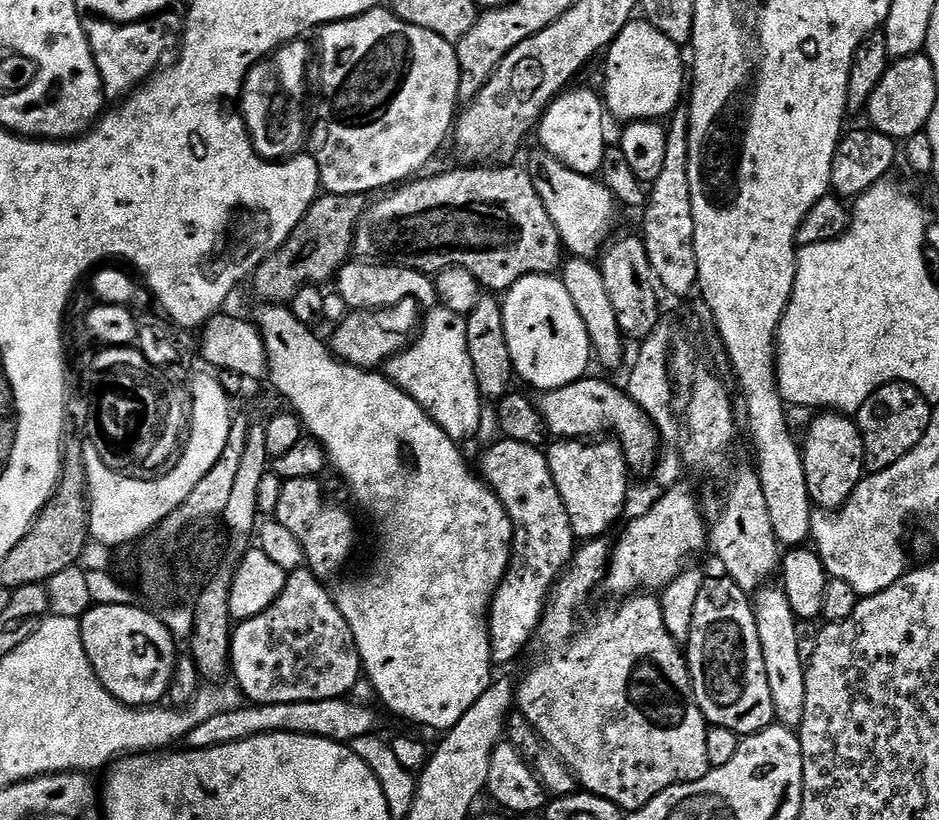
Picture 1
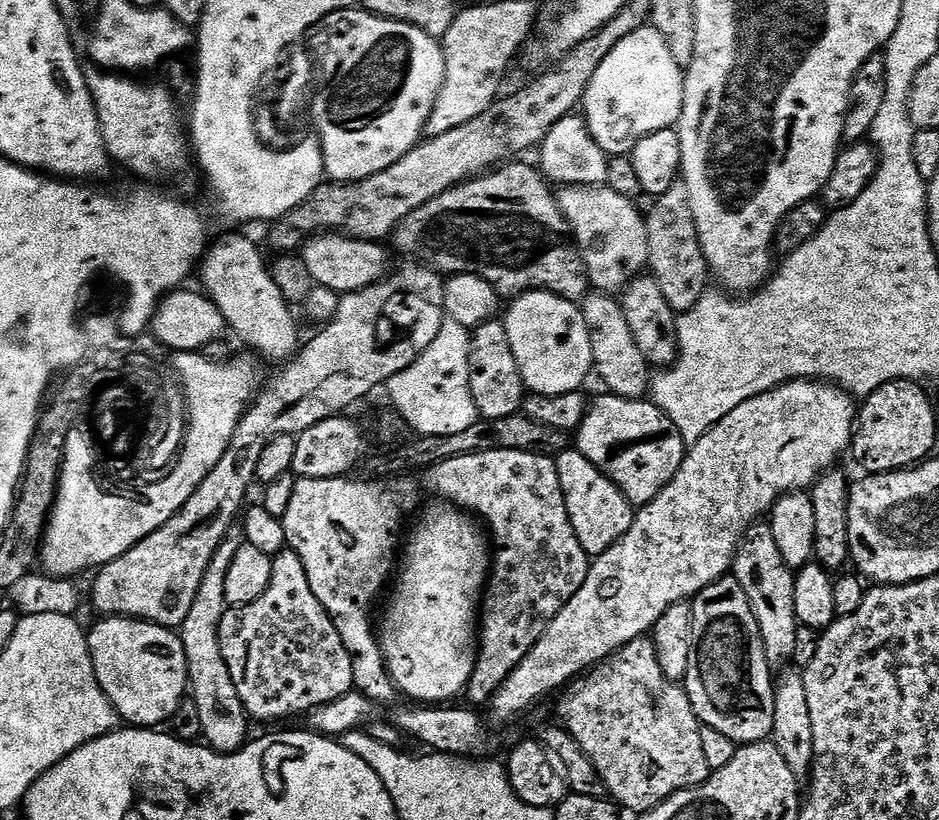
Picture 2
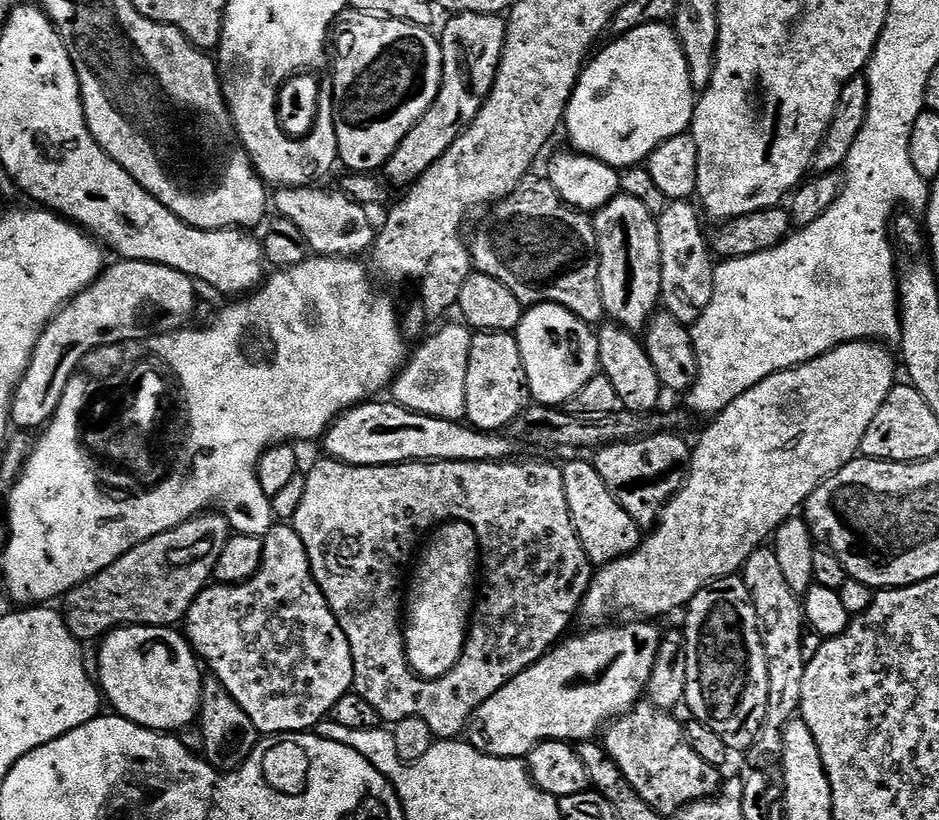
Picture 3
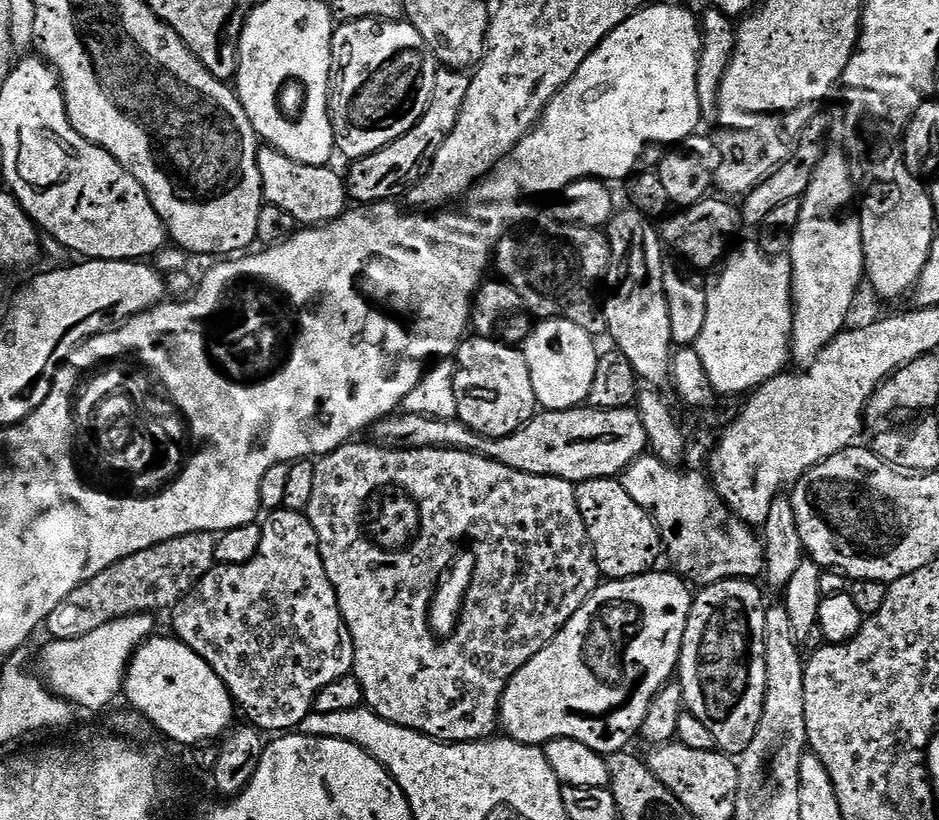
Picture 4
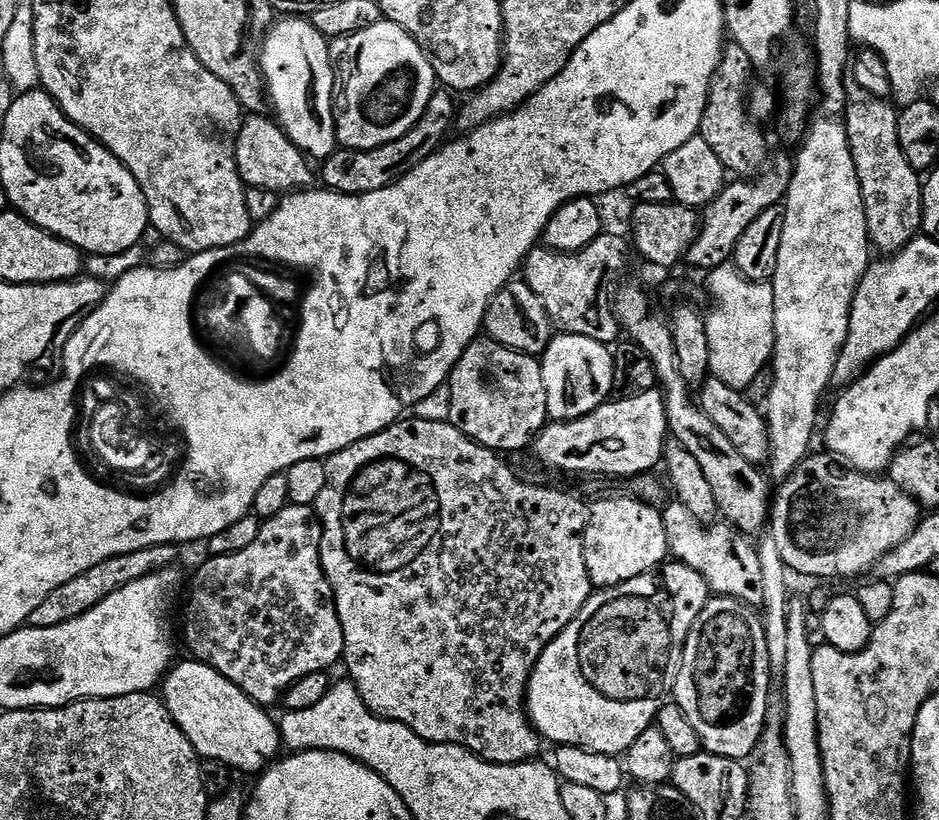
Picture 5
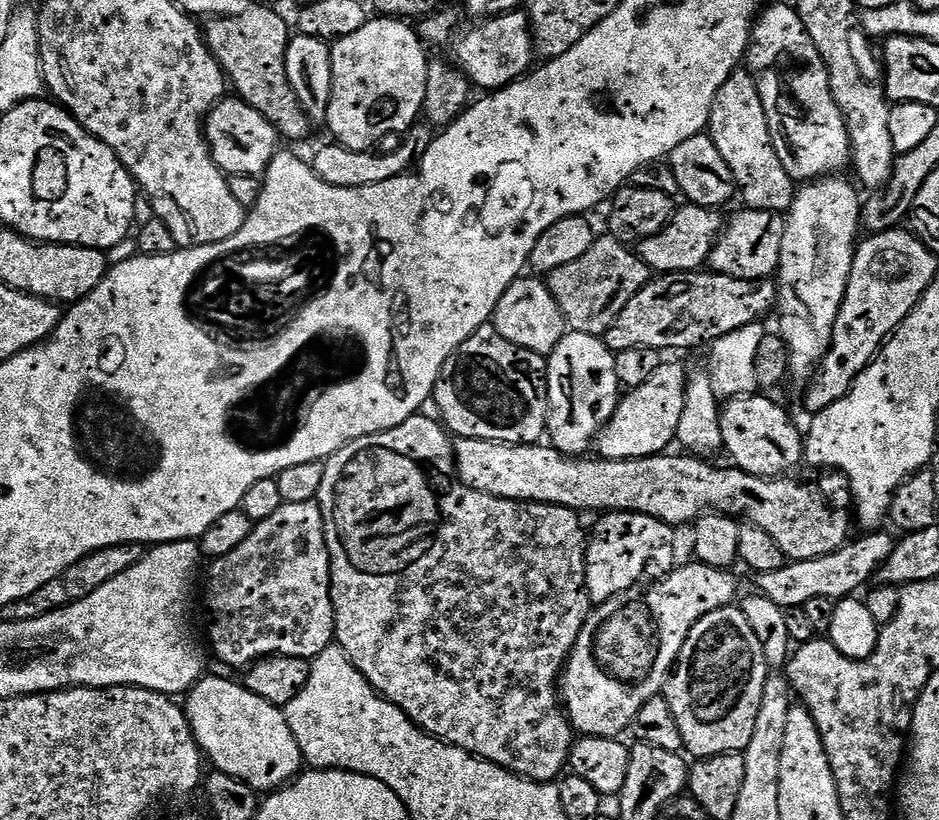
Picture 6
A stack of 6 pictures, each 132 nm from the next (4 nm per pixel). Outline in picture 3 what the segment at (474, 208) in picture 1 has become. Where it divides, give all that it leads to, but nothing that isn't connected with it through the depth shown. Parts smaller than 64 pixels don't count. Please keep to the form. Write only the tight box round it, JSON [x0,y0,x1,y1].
[470,178,605,326]

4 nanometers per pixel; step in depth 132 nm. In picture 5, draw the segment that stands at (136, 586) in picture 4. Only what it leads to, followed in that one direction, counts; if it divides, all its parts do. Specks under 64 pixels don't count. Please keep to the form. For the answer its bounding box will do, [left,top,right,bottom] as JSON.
[28,544,177,628]

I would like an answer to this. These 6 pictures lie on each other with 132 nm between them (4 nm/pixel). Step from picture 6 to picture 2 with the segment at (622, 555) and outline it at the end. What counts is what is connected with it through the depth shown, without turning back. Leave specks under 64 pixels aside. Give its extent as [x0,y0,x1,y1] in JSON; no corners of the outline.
[555,450,634,558]

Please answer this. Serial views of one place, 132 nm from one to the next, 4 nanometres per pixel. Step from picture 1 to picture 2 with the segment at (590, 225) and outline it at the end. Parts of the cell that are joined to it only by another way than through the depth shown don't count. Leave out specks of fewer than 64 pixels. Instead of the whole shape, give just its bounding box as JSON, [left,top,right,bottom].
[558,186,648,293]

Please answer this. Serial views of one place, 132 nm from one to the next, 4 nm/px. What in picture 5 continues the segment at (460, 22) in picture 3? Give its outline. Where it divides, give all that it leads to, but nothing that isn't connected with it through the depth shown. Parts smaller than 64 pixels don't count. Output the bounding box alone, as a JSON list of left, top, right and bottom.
[318,90,458,196]

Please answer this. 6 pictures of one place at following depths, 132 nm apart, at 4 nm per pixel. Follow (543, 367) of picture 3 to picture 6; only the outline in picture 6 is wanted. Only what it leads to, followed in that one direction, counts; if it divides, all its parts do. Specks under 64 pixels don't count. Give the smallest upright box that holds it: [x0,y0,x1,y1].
[547,331,622,457]

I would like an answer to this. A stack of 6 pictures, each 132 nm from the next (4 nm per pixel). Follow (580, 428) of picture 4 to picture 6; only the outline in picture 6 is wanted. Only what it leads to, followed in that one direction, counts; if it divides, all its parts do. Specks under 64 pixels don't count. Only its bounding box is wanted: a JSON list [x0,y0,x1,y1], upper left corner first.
[598,363,686,460]

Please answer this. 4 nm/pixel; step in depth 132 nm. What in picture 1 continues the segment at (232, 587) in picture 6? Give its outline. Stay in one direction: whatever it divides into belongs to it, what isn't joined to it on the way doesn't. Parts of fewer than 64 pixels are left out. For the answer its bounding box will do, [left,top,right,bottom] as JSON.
[230,567,362,703]

